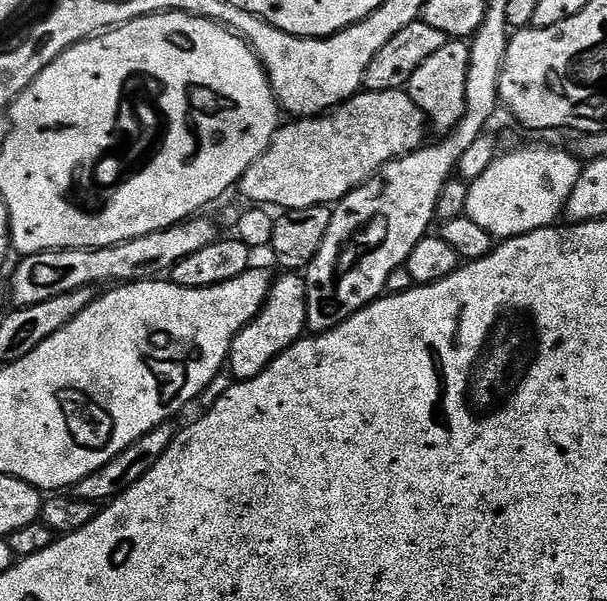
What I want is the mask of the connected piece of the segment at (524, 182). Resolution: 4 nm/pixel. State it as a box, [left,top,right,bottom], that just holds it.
[465,146,584,240]

